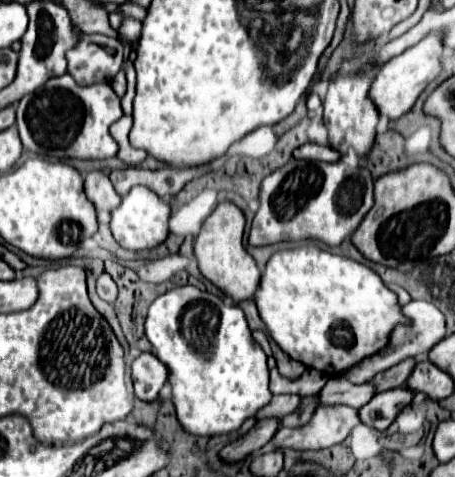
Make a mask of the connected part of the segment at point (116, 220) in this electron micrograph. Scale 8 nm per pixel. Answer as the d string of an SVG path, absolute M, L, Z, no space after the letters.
M133 187L131 193L123 197L121 205L111 215L111 233L115 241L129 251L153 249L161 245L169 235L169 227L167 227L169 215L171 215L171 207L165 199L151 193L147 187Z

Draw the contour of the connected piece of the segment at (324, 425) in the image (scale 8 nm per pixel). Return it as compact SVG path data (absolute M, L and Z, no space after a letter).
M337 405L337 407L317 407L311 421L299 429L279 429L273 437L275 449L325 449L341 443L349 431L359 425L357 409Z

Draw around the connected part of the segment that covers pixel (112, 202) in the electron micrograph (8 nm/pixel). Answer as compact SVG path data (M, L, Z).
M91 171L85 177L85 193L89 197L89 201L105 213L111 213L111 209L115 209L115 205L119 205L121 197L119 193L113 189L111 181L107 175L103 175L101 171Z

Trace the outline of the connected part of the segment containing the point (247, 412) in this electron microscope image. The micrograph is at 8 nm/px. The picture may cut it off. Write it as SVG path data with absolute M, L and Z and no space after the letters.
M191 285L175 287L151 303L145 321L145 333L153 345L153 353L159 357L161 363L167 365L167 379L173 389L177 421L187 433L199 437L213 437L237 431L245 419L255 417L261 407L271 403L267 355L253 339L241 307L225 305L223 299L199 291Z

